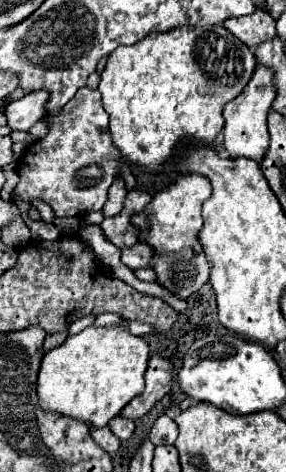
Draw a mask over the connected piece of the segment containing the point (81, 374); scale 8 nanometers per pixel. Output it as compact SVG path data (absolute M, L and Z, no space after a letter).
M88 326L44 354L38 374L38 404L42 410L102 428L116 418L132 398L142 394L148 358L148 344L122 326Z

